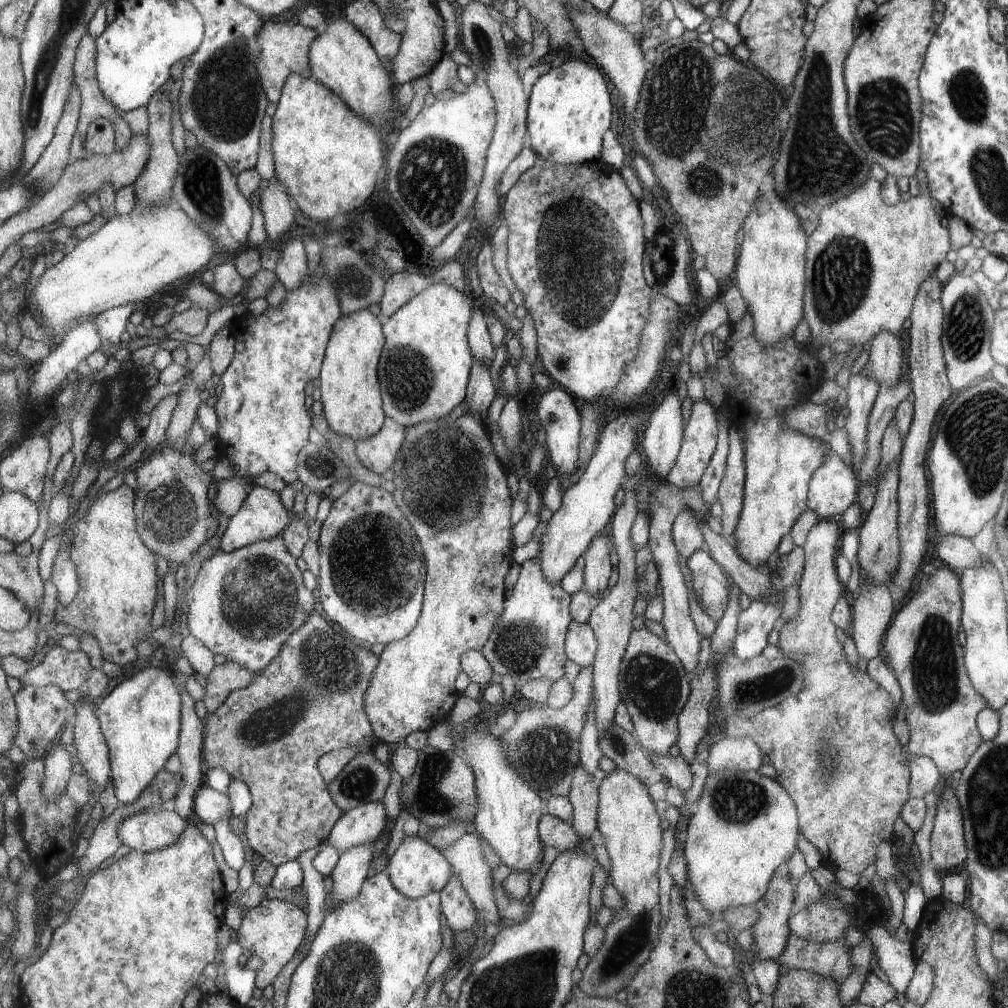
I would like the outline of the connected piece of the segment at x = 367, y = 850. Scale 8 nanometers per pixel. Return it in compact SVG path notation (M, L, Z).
M373 843L359 845L342 853L331 874L334 880L333 909L338 909L343 903L357 898L365 881L369 878L367 872L369 872L373 861Z

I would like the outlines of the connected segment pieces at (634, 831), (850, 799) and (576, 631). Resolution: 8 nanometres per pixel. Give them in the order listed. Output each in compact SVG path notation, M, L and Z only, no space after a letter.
M615 767L607 773L598 785L598 805L596 808L596 824L603 840L604 848L611 862L611 872L607 882L623 899L623 906L613 910L612 921L604 928L604 937L597 952L589 959L583 972L583 978L578 983L582 994L594 997L614 997L616 992L627 988L629 976L633 976L638 966L641 966L650 956L653 940L657 940L659 931L659 900L657 900L657 864L661 850L661 830L659 816L653 808L653 802L647 794L647 785L629 771Z
M817 520L817 522L810 528L806 534L805 542L802 549L805 551L805 568L802 572L802 578L798 582L798 611L793 618L790 618L786 623L783 622L781 626L778 626L779 635L776 643L776 647L782 652L799 652L803 656L797 662L800 662L803 674L804 674L804 687L789 700L783 700L781 703L777 703L775 706L769 707L757 714L752 714L748 717L730 717L725 724L725 736L729 738L748 738L752 740L762 752L763 755L768 756L769 762L776 772L775 780L783 787L783 790L787 790L787 794L791 794L791 798L795 798L795 806L799 806L799 816L797 818L798 833L815 846L819 854L821 854L821 865L832 869L840 868L841 870L847 870L847 872L853 872L853 874L861 874L867 866L874 864L875 852L877 852L877 846L885 840L891 838L893 834L893 827L899 816L899 810L901 806L905 804L907 800L907 780L909 780L909 770L905 768L905 760L901 756L901 746L899 742L895 740L895 734L891 730L891 698L889 694L883 690L883 687L871 679L866 671L853 670L849 664L847 664L847 656L843 654L843 648L837 644L837 638L835 638L835 625L831 622L830 614L831 609L834 608L835 602L838 601L840 596L843 596L843 584L839 582L837 571L834 569L834 558L837 551L837 547L840 542L840 534L842 533L840 524L836 524L831 520Z
M573 619L566 638L566 653L570 660L581 667L592 665L597 639L587 623Z

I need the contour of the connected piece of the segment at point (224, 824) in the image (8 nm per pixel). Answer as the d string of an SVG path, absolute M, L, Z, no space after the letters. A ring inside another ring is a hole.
M223 816L223 820L219 820L214 825L214 829L216 830L217 843L222 848L226 865L238 871L247 862L247 854L245 854L245 846L243 846L240 836L235 833L235 830L231 830L231 826L229 826L229 818L231 817Z

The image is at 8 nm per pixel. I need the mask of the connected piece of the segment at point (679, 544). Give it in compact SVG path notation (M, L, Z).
M681 509L671 527L672 539L679 557L686 560L696 550L703 547L702 534L699 532L699 518L691 509Z

